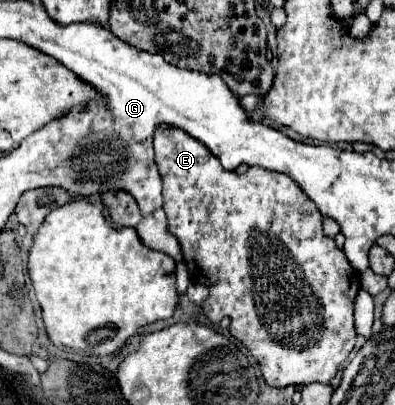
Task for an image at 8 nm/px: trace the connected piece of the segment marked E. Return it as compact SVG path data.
M159 128L155 132L155 160L163 178L163 210L167 212L167 220L169 220L169 232L177 236L181 250L183 250L183 258L185 264L189 268L189 276L191 282L201 282L209 288L209 296L205 298L205 302L201 304L205 316L213 322L219 324L223 318L231 318L229 324L229 332L233 338L237 338L249 352L251 356L259 362L261 374L265 378L265 382L269 386L281 388L281 386L307 386L313 382L321 382L321 384L329 384L333 380L333 376L337 374L339 366L347 360L347 356L351 354L353 346L355 346L355 328L353 328L353 302L355 296L359 292L359 272L353 270L353 266L349 264L349 260L345 258L343 250L339 250L335 246L335 240L323 234L321 228L321 212L317 210L317 206L313 206L313 202L299 190L299 186L285 174L279 172L271 172L265 168L249 168L247 174L239 176L235 172L227 172L223 170L221 162L217 162L217 158L213 154L209 154L209 150L195 138L191 138L189 134L177 130L177 128Z

